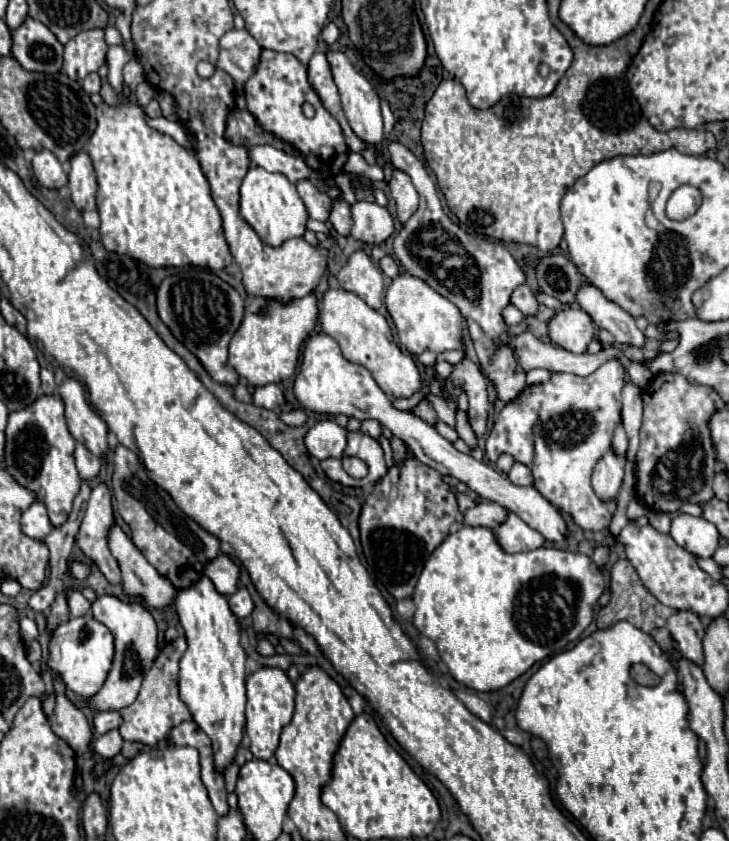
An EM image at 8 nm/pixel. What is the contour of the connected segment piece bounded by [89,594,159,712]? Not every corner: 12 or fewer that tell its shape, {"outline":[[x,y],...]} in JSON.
{"outline":[[99,596],[91,616],[115,638],[95,710],[121,710],[155,662],[157,626],[139,602]]}

